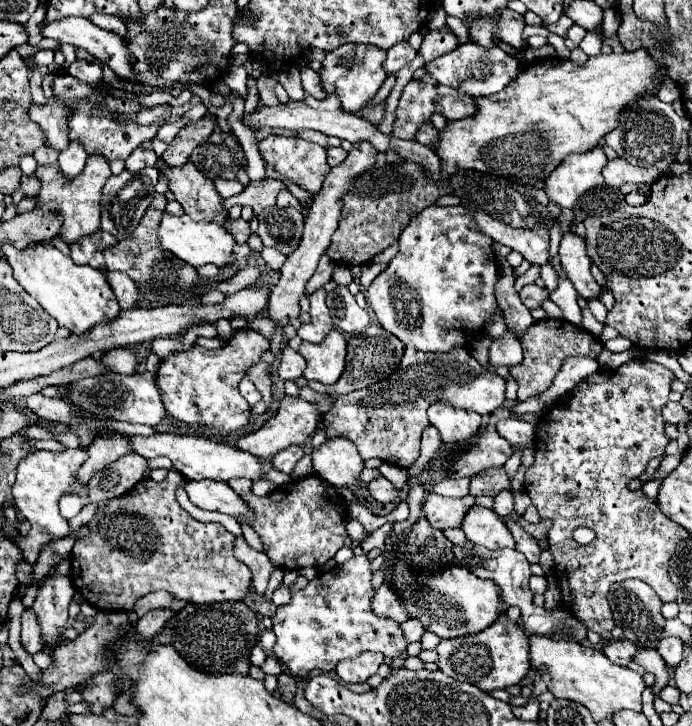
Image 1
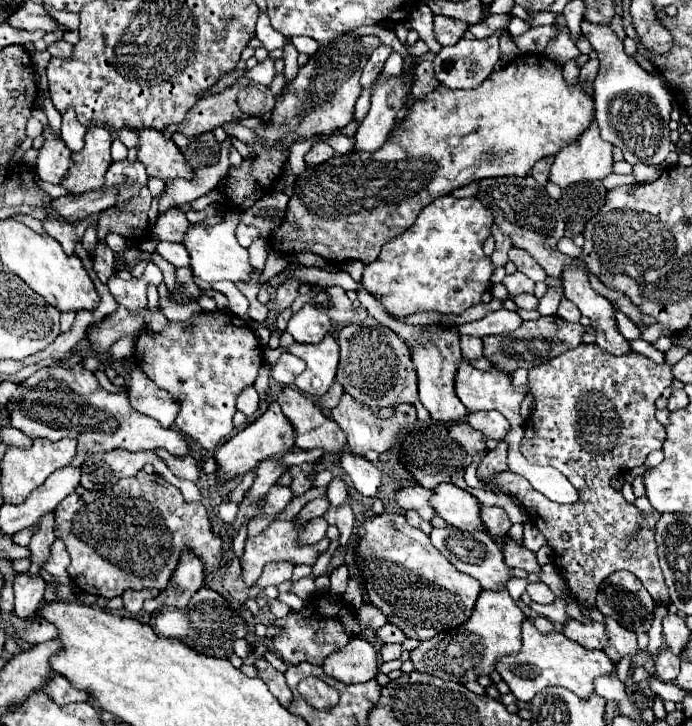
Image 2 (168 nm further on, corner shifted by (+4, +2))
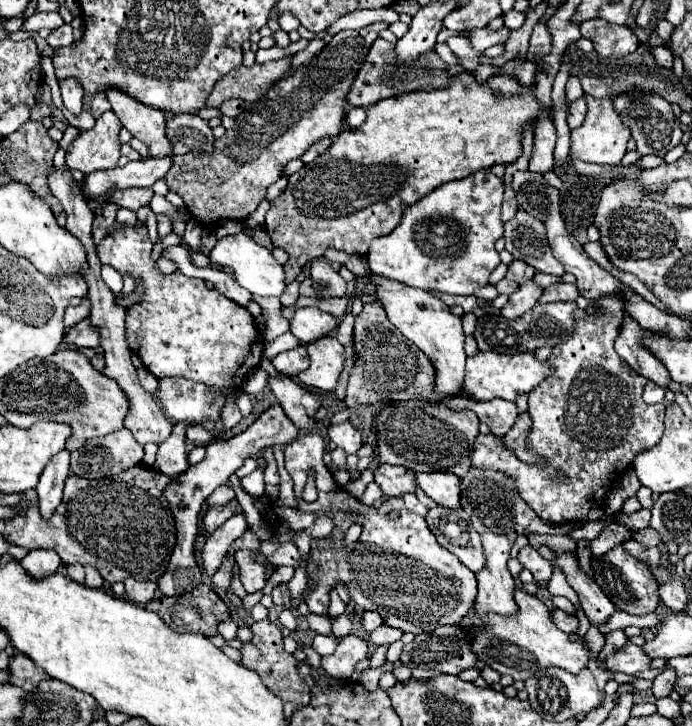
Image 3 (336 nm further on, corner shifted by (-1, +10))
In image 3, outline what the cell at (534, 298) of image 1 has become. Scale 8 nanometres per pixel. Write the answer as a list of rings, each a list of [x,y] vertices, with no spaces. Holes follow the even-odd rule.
[[[513,260],[509,264],[509,270],[507,270],[507,280],[513,280],[517,284],[523,284],[527,280],[531,280],[535,276],[535,268],[529,268],[529,264],[525,262],[519,262],[519,260]]]

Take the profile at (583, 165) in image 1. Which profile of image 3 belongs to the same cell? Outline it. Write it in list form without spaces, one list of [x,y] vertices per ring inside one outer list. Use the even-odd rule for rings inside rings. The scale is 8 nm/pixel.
[[[585,96],[585,100],[589,112],[585,116],[585,122],[571,132],[571,156],[593,164],[619,164],[627,152],[627,140],[631,138],[629,126],[621,122],[621,116],[617,116],[609,98],[597,100],[593,96]]]

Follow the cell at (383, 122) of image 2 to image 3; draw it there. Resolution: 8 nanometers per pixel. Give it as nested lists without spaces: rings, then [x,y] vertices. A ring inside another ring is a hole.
[[[427,4],[413,16],[409,32],[397,42],[397,58],[409,60],[431,50],[437,42],[437,34],[443,28],[443,18],[453,10],[453,4]]]

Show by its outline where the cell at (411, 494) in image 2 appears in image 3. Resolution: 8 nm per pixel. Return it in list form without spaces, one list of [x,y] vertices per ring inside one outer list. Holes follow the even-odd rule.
[[[391,464],[377,466],[375,482],[379,484],[381,492],[387,496],[403,496],[405,492],[415,492],[417,488],[415,472],[401,466],[391,466]]]

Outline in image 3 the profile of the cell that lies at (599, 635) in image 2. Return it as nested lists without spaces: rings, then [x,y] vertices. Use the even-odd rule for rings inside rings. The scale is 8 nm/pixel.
[[[557,608],[551,610],[551,620],[553,620],[553,624],[555,624],[559,630],[563,630],[563,632],[567,632],[567,634],[577,632],[577,628],[579,628],[577,616],[569,616],[569,614],[565,614],[565,612],[557,610]]]

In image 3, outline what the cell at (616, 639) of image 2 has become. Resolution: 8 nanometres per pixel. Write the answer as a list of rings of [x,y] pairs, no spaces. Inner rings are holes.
[[[553,552],[553,556],[557,560],[557,566],[565,574],[569,586],[579,594],[585,616],[593,626],[599,628],[615,612],[613,602],[605,596],[605,592],[597,586],[597,582],[593,582],[593,578],[585,574],[585,570],[577,562],[575,552],[563,552],[563,554]]]

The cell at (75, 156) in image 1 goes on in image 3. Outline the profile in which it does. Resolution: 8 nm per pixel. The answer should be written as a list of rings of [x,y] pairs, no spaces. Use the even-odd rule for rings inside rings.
[[[65,78],[65,80],[59,80],[59,88],[63,94],[65,108],[73,114],[79,114],[81,112],[81,98],[83,98],[81,84],[77,84],[77,80],[73,80],[73,78]]]

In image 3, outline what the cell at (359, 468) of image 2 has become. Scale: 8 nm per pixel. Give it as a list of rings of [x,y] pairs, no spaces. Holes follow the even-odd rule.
[[[339,422],[339,424],[329,424],[327,426],[327,436],[329,440],[335,442],[335,446],[343,448],[347,454],[355,454],[361,448],[361,432],[349,422]]]

